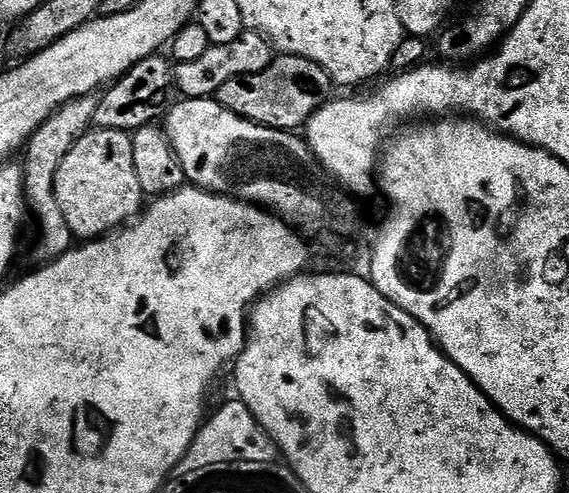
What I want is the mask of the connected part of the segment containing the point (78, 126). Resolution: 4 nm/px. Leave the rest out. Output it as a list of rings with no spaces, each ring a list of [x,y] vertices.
[[[89,95],[79,97],[62,107],[58,107],[34,131],[34,135],[26,142],[24,161],[22,168],[24,170],[24,200],[28,202],[28,208],[31,216],[40,220],[40,234],[37,235],[36,253],[41,258],[41,262],[47,263],[54,257],[60,257],[61,254],[68,252],[73,248],[74,238],[66,219],[62,215],[62,207],[58,207],[58,199],[54,195],[54,175],[58,175],[58,167],[62,167],[62,159],[70,155],[70,147],[78,143],[84,134],[93,128],[92,119],[96,110],[97,98]]]

